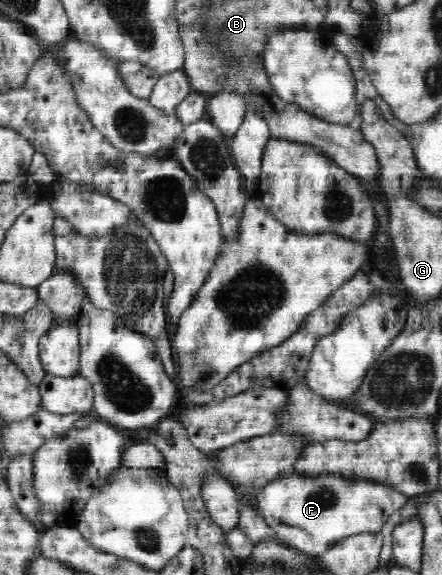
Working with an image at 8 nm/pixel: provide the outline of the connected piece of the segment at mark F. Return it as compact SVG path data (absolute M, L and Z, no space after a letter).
M285 474L267 483L255 496L255 506L266 524L279 536L283 545L297 549L308 556L319 556L345 538L364 533L377 533L396 510L407 504L408 496L376 481L350 480L342 476L301 476Z

